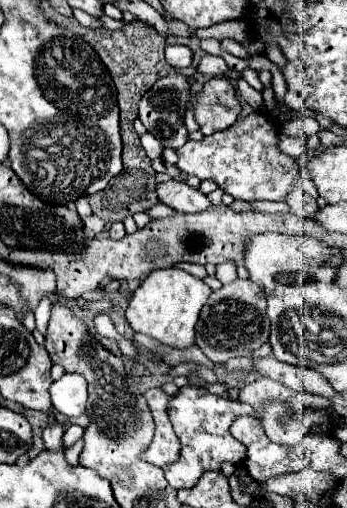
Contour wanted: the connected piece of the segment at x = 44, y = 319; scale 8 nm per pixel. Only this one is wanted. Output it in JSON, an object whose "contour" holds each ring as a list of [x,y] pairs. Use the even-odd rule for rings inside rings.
{"contour":[[[43,298],[37,308],[35,308],[35,320],[37,320],[37,330],[41,334],[45,334],[47,322],[49,322],[49,314],[51,314],[51,298]]]}

